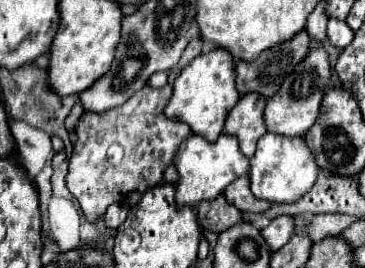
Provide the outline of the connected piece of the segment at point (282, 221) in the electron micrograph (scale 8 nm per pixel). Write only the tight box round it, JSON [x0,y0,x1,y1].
[261,216,295,252]

